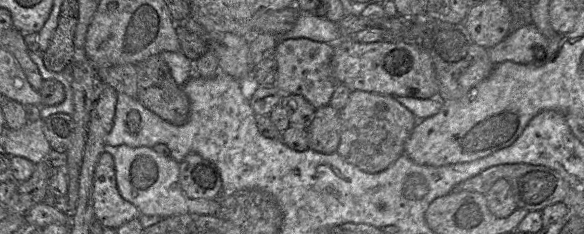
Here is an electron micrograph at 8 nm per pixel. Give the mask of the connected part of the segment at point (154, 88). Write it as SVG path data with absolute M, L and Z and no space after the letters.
M159 54L134 64L137 67L136 98L150 111L173 125L183 125L189 116L189 99L172 78Z

